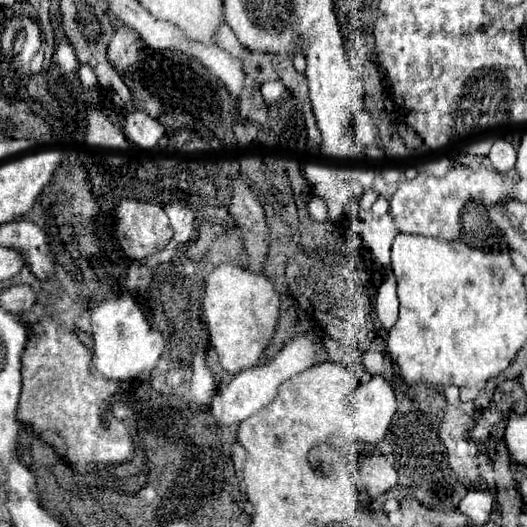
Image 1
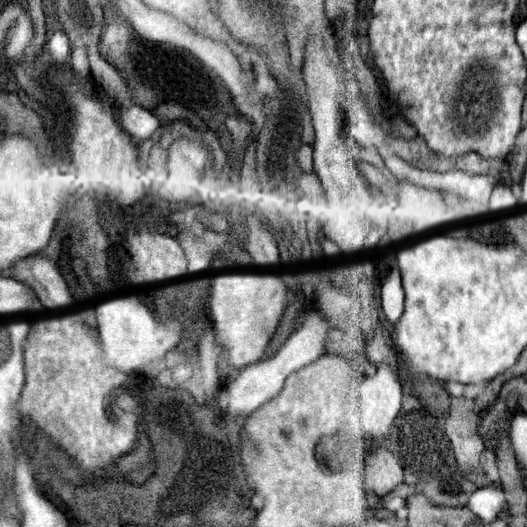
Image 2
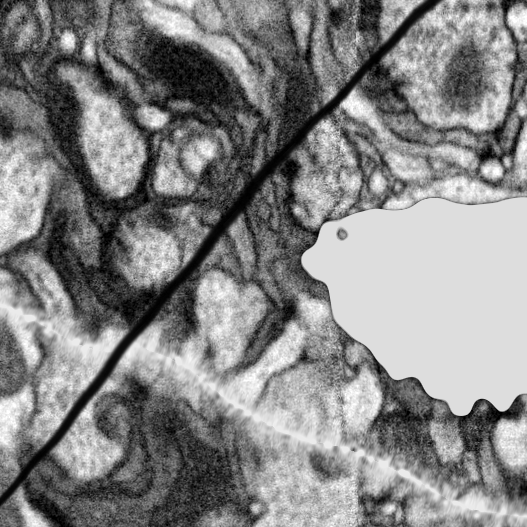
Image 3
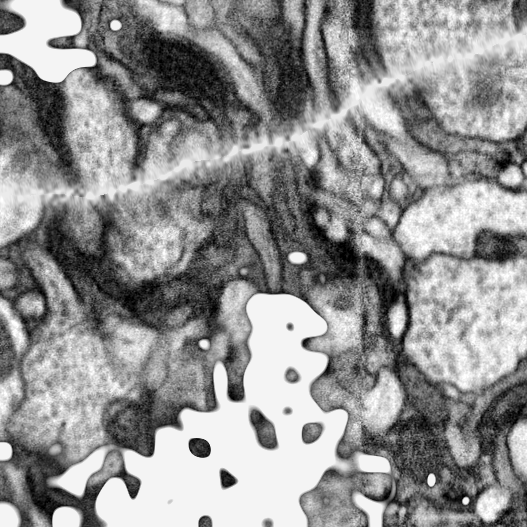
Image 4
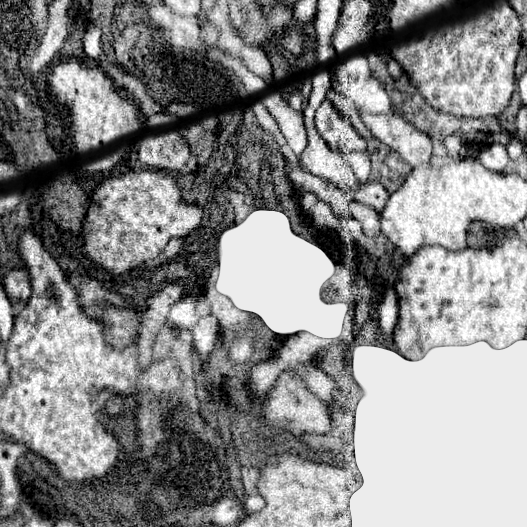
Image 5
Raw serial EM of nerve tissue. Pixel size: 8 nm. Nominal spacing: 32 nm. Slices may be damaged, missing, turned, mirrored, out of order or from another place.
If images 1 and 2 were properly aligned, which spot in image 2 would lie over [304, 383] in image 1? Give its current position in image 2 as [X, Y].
[309, 377]

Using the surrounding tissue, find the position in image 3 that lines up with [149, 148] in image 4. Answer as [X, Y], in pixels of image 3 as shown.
[161, 154]

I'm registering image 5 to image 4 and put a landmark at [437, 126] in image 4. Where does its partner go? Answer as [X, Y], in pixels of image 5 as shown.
[421, 103]

